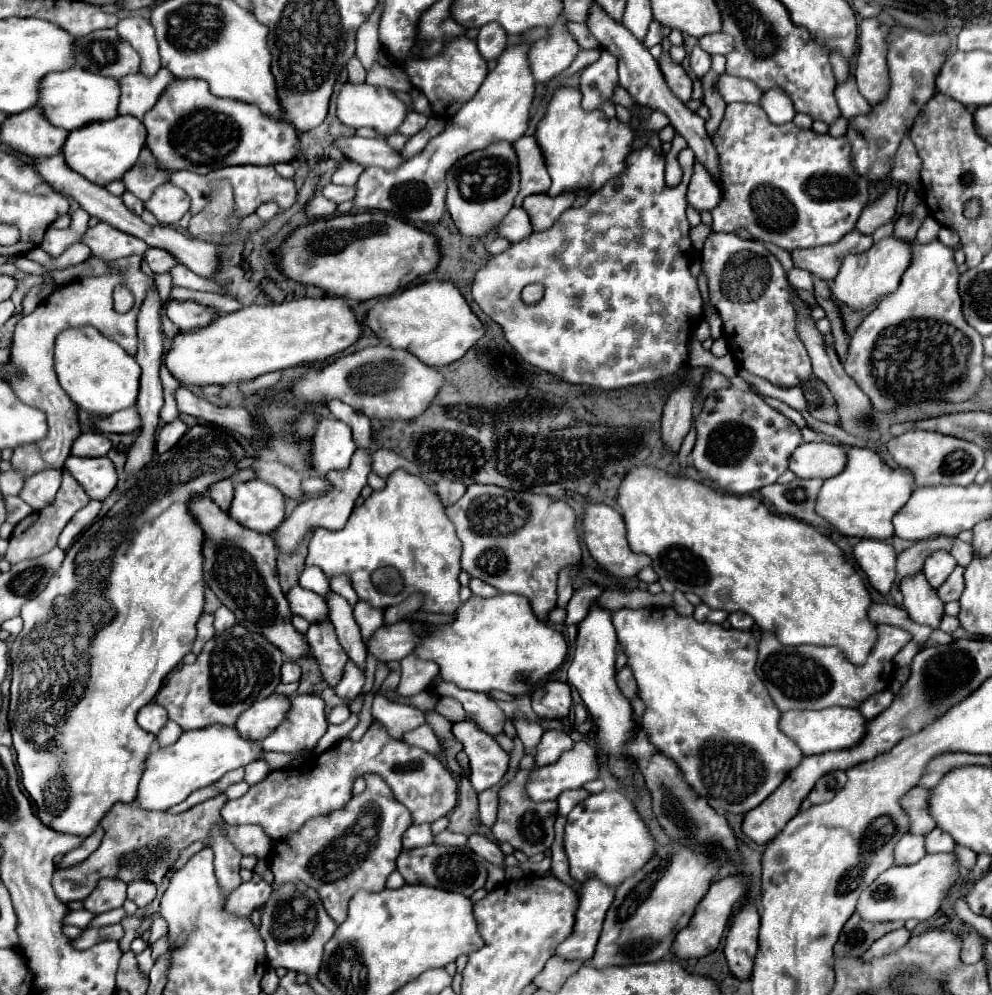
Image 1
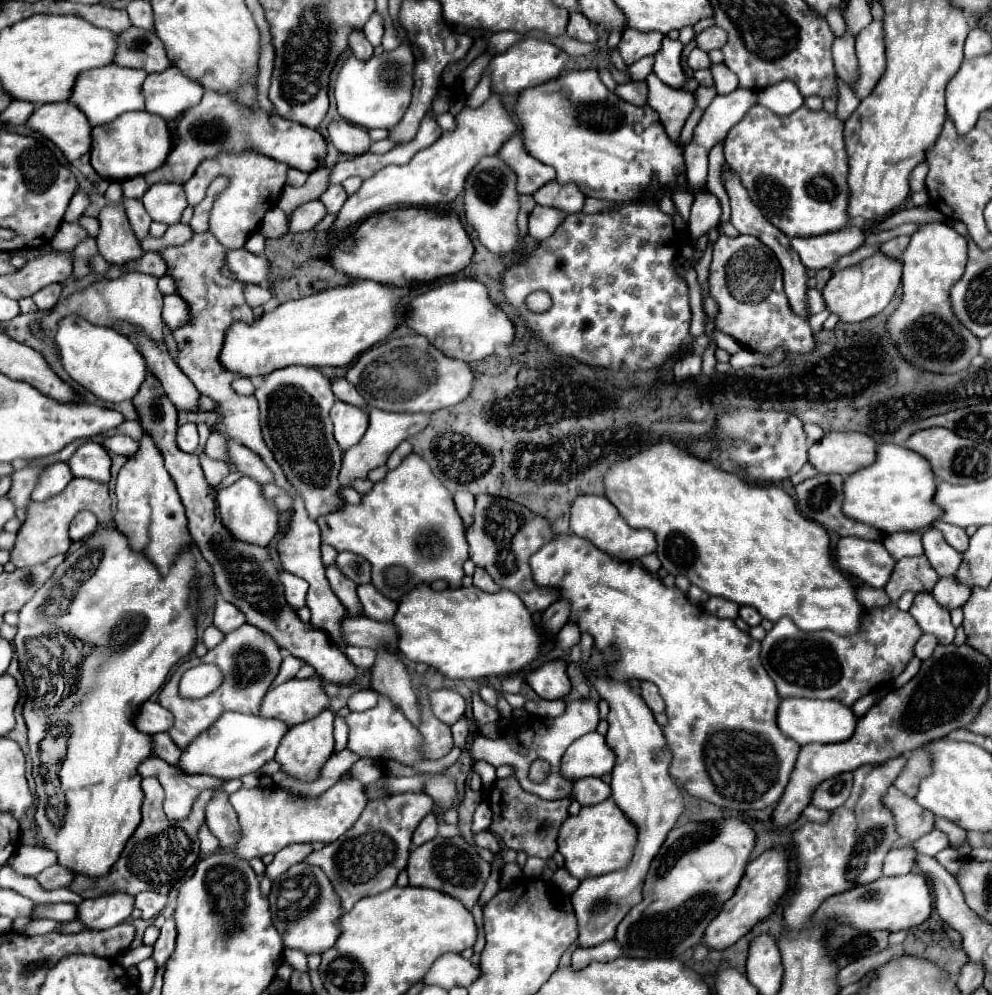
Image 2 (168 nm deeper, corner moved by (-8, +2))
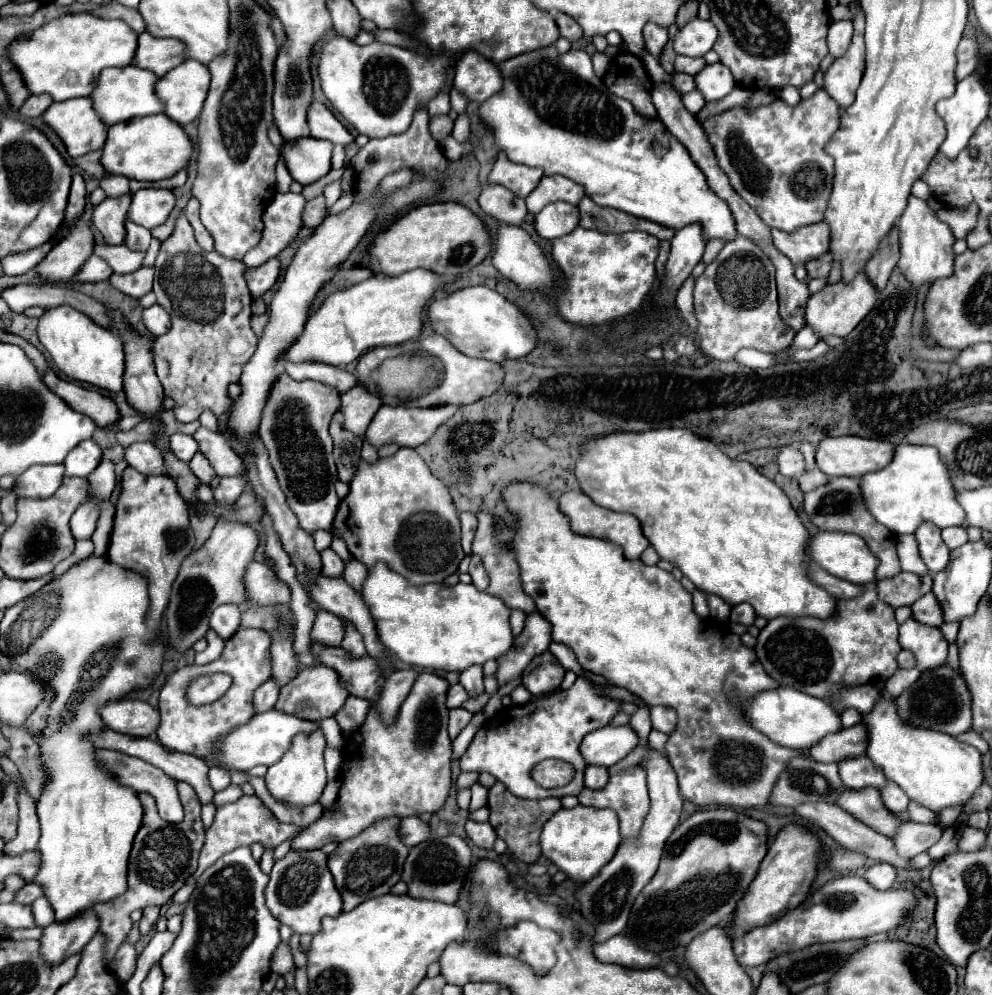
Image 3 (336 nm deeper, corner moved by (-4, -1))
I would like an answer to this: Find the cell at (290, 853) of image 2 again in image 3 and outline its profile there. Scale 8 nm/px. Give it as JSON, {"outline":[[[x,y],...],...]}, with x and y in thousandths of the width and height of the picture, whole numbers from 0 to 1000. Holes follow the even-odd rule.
{"outline":[[[425,675],[417,691],[413,693],[411,702],[403,710],[403,716],[395,728],[387,728],[377,708],[373,710],[367,728],[363,734],[355,738],[355,742],[349,744],[345,756],[347,764],[343,768],[343,796],[341,796],[341,810],[333,816],[327,816],[321,826],[306,832],[296,844],[294,852],[298,854],[319,854],[325,852],[331,846],[347,846],[355,840],[361,840],[365,834],[375,830],[379,824],[393,822],[393,820],[421,820],[425,816],[442,816],[454,796],[456,784],[454,784],[454,760],[456,760],[456,746],[452,740],[452,712],[450,712],[450,695],[454,687],[450,681],[444,681],[433,675]]]}

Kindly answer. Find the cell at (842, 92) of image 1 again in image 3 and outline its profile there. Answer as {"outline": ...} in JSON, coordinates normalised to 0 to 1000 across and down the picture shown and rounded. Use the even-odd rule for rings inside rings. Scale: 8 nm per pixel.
{"outline":[[[847,20],[839,22],[835,30],[835,48],[841,58],[847,58],[859,40],[859,22],[857,20]]]}

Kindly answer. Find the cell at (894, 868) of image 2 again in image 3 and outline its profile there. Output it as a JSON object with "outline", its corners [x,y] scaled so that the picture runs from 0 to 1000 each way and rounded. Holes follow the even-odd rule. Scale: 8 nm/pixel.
{"outline":[[[887,866],[887,868],[881,868],[877,870],[873,876],[871,876],[871,882],[883,892],[883,894],[895,894],[903,882],[903,872],[893,868],[893,866]]]}

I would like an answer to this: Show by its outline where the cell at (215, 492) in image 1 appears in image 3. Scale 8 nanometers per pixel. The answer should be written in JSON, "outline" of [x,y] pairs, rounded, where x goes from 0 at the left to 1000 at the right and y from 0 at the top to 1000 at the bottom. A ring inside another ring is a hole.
{"outline":[[[202,454],[196,456],[196,460],[190,464],[190,468],[192,468],[194,476],[196,476],[204,486],[212,486],[212,482],[218,478],[216,470],[210,466],[210,462],[208,462]]]}

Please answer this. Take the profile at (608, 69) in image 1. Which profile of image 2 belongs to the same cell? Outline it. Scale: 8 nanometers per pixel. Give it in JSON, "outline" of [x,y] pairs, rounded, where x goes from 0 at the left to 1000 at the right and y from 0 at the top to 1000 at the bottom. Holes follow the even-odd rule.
{"outline":[[[631,29],[623,43],[623,53],[631,65],[637,65],[651,55],[659,55],[665,49],[667,39],[667,33],[645,33],[639,29]]]}

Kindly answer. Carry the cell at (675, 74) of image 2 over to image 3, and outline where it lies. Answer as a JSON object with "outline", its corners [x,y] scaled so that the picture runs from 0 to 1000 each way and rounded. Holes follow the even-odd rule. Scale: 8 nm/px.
{"outline":[[[657,22],[649,26],[649,44],[657,56],[663,58],[671,42],[673,42],[673,28],[665,28],[663,24],[657,24]]]}

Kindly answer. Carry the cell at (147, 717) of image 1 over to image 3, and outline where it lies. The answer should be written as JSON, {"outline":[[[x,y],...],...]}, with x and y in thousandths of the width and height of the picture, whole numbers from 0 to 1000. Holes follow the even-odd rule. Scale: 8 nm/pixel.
{"outline":[[[121,702],[105,708],[99,714],[99,720],[107,732],[129,738],[129,740],[151,740],[161,728],[161,716],[145,704]]]}

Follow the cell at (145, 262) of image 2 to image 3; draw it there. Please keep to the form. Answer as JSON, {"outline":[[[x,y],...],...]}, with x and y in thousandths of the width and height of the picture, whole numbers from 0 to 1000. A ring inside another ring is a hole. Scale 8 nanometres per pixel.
{"outline":[[[141,269],[133,275],[113,275],[111,285],[133,299],[143,299],[153,291],[155,269]]]}

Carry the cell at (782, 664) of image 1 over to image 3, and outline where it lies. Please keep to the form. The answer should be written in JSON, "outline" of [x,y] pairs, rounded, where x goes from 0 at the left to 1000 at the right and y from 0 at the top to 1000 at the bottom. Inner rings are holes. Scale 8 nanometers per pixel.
{"outline":[[[871,587],[867,599],[859,603],[845,603],[843,615],[833,623],[819,621],[819,619],[808,619],[808,621],[786,619],[786,621],[774,623],[774,627],[764,637],[764,645],[760,653],[770,673],[788,689],[798,689],[806,695],[833,704],[841,687],[865,689],[865,687],[875,687],[889,679],[897,681],[905,671],[903,659],[909,651],[905,647],[905,625],[901,623],[901,611],[897,611],[893,605],[885,601],[883,587]]]}

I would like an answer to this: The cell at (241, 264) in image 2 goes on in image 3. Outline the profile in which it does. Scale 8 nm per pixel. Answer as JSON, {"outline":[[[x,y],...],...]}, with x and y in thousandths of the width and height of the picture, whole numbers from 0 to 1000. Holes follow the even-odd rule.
{"outline":[[[280,259],[270,261],[262,269],[248,271],[248,283],[250,283],[254,297],[262,299],[266,293],[270,293],[278,285],[280,275],[282,275],[282,261]]]}

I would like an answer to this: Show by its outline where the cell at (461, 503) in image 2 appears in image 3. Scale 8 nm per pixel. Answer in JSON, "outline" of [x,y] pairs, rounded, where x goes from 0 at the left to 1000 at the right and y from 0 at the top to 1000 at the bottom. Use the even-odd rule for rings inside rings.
{"outline":[[[464,517],[464,523],[466,523],[466,551],[468,555],[474,559],[476,557],[476,543],[478,543],[478,535],[480,535],[480,529],[482,529],[482,523],[478,517]]]}

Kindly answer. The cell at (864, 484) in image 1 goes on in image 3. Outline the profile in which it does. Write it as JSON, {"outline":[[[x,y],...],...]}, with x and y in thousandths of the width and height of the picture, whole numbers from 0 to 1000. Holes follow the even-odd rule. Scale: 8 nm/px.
{"outline":[[[905,446],[899,466],[869,478],[867,490],[879,519],[903,537],[921,537],[929,525],[942,525],[946,531],[970,529],[972,525],[972,513],[964,503],[964,490],[960,490],[956,470],[952,470],[940,448]]]}

